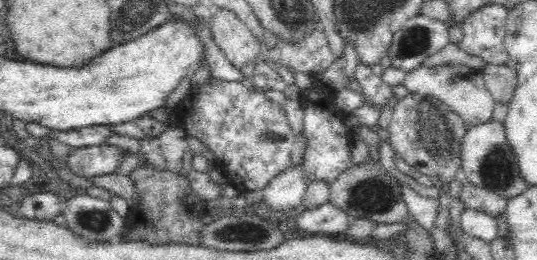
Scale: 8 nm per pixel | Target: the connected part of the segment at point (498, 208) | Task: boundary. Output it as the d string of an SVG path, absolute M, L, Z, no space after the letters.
M464 181L460 189L460 201L466 208L474 208L493 216L504 213L508 198L493 191L470 185Z

